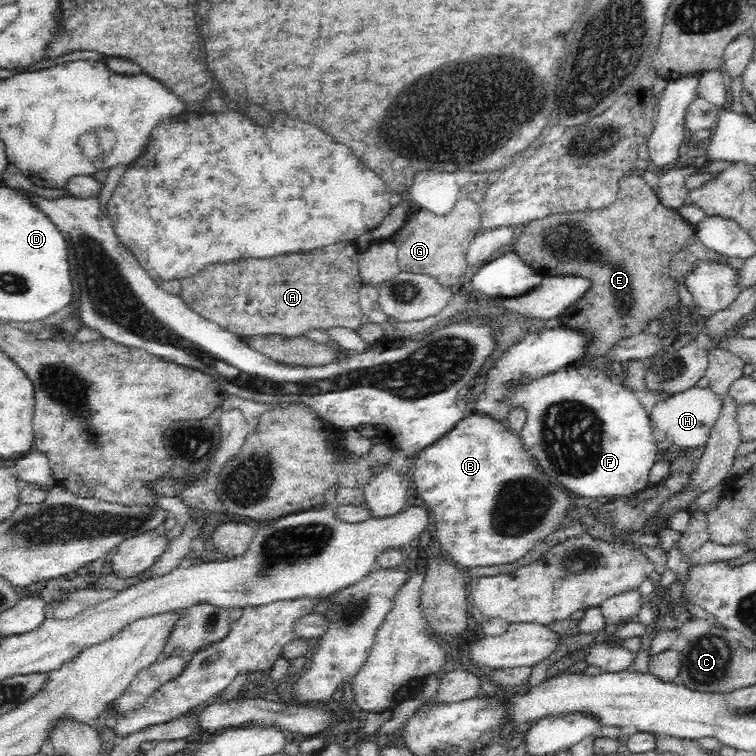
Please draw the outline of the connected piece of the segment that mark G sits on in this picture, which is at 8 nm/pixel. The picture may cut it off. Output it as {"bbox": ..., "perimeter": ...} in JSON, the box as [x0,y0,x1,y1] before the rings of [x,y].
{"bbox":[390,196,480,289],"perimeter":[[[461,196],[452,206],[452,210],[445,215],[437,215],[425,208],[417,209],[417,204],[409,199],[408,209],[406,212],[406,220],[402,230],[398,231],[396,236],[390,238],[397,247],[398,268],[412,274],[423,274],[431,276],[436,283],[440,284],[443,289],[454,288],[461,283],[462,272],[464,272],[464,261],[467,249],[471,244],[471,240],[475,237],[476,228],[480,224],[480,211],[478,204],[474,201]]]}

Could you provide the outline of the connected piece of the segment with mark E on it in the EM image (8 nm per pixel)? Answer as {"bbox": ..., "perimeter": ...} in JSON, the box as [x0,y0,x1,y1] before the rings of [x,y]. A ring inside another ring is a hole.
{"bbox":[512,176,694,358],"perimeter":[[[631,176],[620,180],[616,200],[606,208],[586,209],[580,212],[552,212],[544,218],[532,220],[515,230],[512,242],[514,252],[528,266],[544,277],[574,276],[590,281],[582,306],[568,306],[560,312],[560,327],[584,337],[586,358],[604,355],[606,350],[622,338],[628,338],[644,328],[644,324],[666,308],[679,304],[680,297],[672,285],[671,264],[676,254],[694,235],[694,228],[684,220],[677,209],[664,206],[654,189],[642,177]]]}

